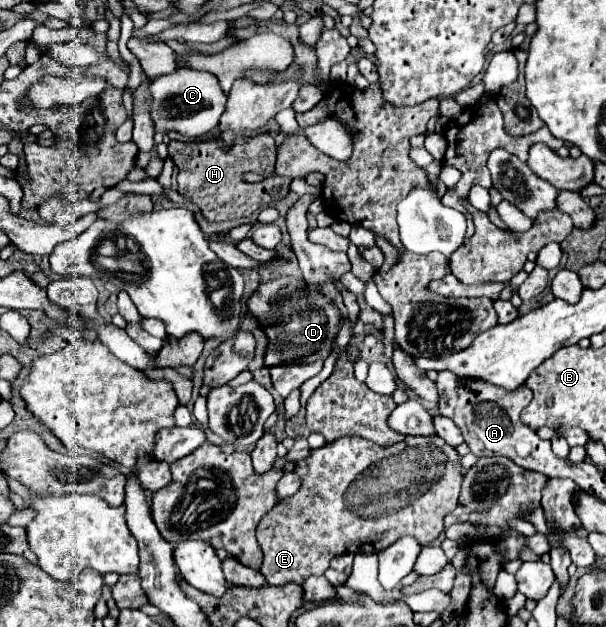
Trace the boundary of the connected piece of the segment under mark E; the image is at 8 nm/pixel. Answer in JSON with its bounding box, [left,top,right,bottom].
[256,436,462,586]

